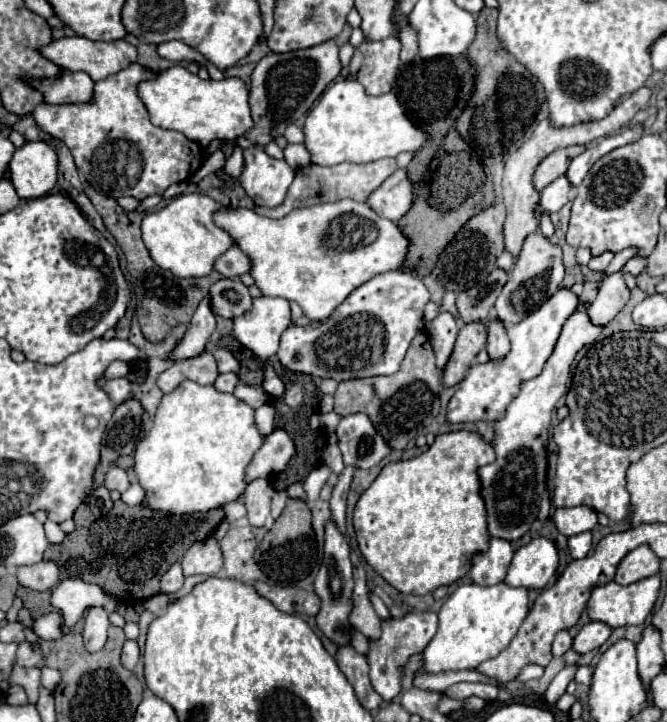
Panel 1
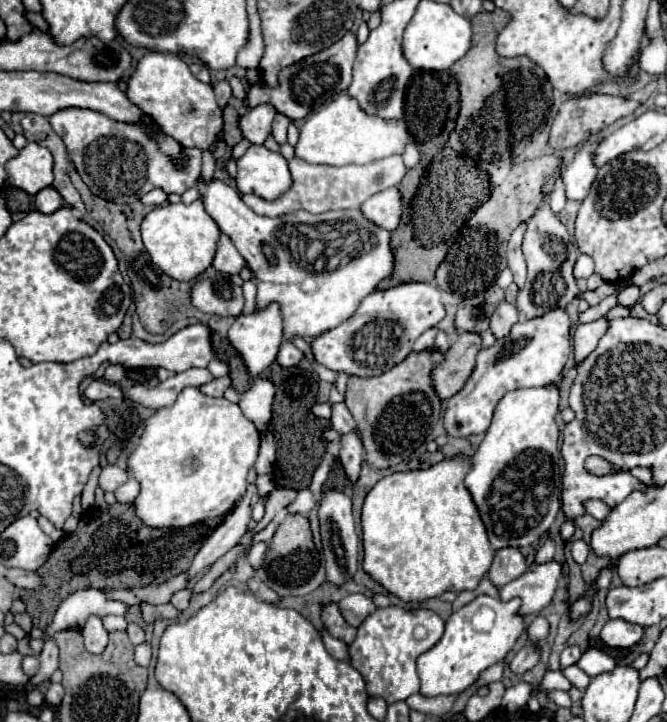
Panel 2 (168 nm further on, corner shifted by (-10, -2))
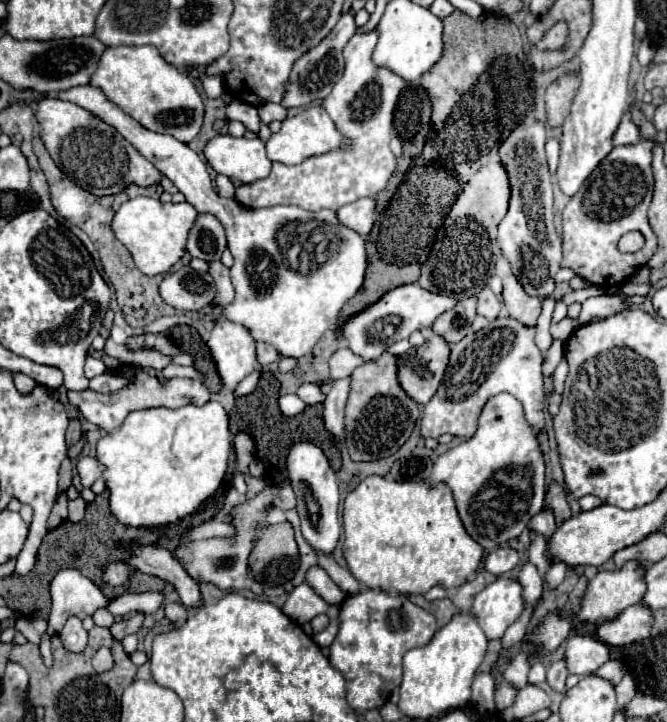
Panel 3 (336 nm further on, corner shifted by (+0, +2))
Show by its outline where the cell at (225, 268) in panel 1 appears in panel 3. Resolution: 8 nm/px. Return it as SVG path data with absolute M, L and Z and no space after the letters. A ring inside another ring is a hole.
M198 213L198 219L188 235L186 251L190 251L192 257L204 261L220 261L224 249L226 249L226 235L222 223L214 215Z

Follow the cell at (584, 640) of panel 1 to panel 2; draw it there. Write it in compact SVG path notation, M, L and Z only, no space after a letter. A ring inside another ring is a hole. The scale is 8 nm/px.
M610 619L600 631L600 639L614 649L630 649L640 641L642 631L640 625L632 625L624 619Z

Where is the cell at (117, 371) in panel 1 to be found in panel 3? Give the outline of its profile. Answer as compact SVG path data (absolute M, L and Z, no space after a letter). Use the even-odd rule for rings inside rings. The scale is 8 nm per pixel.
M88 357L88 359L86 359L86 365L84 365L84 371L86 371L86 377L92 379L92 377L96 377L96 375L106 373L106 365L104 365L100 359Z

